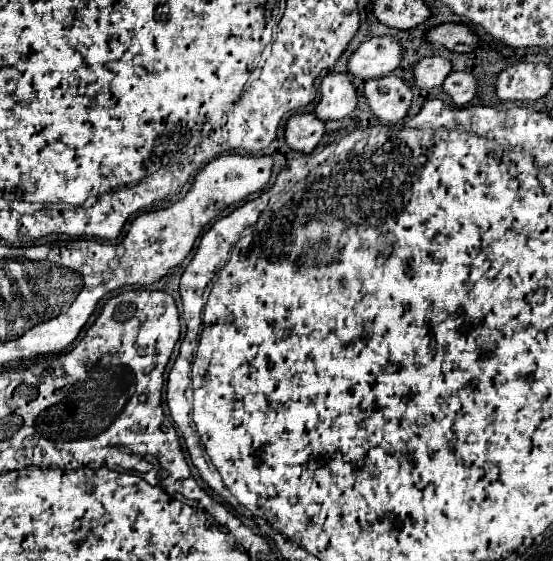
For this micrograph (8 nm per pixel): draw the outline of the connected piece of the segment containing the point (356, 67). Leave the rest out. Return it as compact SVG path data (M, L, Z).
M373 37L361 43L347 59L347 73L357 79L377 79L401 63L401 45L389 37Z

